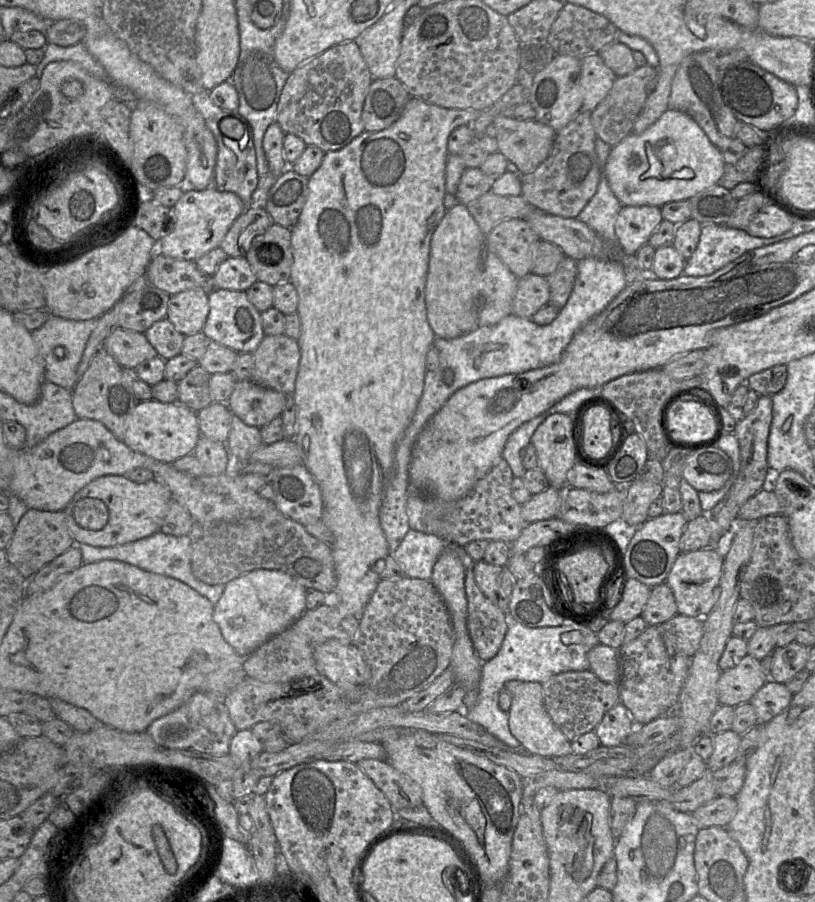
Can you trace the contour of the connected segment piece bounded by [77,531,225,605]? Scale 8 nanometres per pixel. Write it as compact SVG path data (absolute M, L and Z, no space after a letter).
M158 531L149 537L113 547L95 547L88 544L77 545L80 548L82 560L85 564L102 560L122 561L152 573L177 579L193 588L214 605L219 601L225 589L224 584L209 585L195 578L191 568L192 547L188 535L172 536Z

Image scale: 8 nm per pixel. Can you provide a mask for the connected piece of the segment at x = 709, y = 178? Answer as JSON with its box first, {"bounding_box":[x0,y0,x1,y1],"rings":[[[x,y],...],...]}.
{"bounding_box":[605,109,725,206],"rings":[[[667,109],[642,134],[630,133],[611,147],[605,170],[608,184],[623,206],[658,206],[689,200],[719,184],[725,161],[720,150],[689,115]]]}

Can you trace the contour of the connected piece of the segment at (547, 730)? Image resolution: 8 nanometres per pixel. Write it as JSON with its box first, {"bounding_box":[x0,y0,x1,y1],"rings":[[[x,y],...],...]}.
{"bounding_box":[508,682,572,757],"rings":[[[522,682],[512,696],[508,715],[510,731],[526,752],[544,757],[559,757],[572,753],[571,741],[554,724],[546,711],[541,683]]]}

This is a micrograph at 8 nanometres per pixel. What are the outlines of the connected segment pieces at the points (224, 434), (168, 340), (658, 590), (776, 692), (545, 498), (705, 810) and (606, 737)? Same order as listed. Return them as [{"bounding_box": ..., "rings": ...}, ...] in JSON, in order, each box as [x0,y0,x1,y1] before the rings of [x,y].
[{"bounding_box":[197,402,232,443],"rings":[[[212,402],[201,409],[197,412],[201,436],[226,443],[231,429],[232,416],[227,403]]]},{"bounding_box":[144,318,184,360],"rings":[[[163,318],[148,328],[144,335],[158,356],[164,360],[173,358],[181,353],[184,335],[176,331],[173,324]]]},{"bounding_box":[641,582,678,626],"rings":[[[663,582],[653,588],[641,617],[648,626],[657,626],[667,622],[678,614],[674,594],[667,583]]]},{"bounding_box":[750,679,793,725],"rings":[[[769,679],[750,699],[756,717],[756,725],[765,725],[787,708],[793,695],[784,683]]]},{"bounding_box":[521,487,561,524],"rings":[[[548,487],[543,492],[533,495],[530,501],[521,506],[522,518],[526,524],[554,518],[561,506],[561,491]]]},{"bounding_box":[691,796,737,828],"rings":[[[717,796],[691,813],[700,828],[726,827],[737,812],[735,797]]]},{"bounding_box":[594,701,635,747],"rings":[[[618,701],[605,713],[594,731],[602,746],[615,747],[622,745],[635,727],[628,709]]]}]

